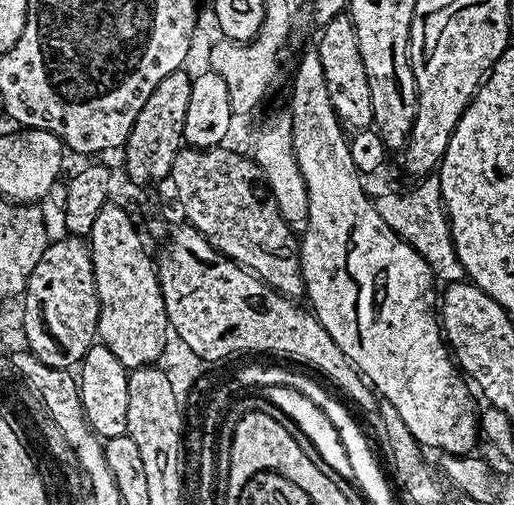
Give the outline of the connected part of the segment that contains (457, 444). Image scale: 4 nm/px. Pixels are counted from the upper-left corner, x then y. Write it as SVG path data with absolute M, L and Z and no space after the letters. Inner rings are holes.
M317 49L304 51L294 70L288 113L296 164L308 192L306 231L300 234L300 253L305 297L310 298L309 309L320 320L328 336L336 340L340 352L348 356L359 374L377 391L381 401L392 404L392 408L400 412L400 420L408 424L408 432L416 436L419 446L431 446L442 454L469 455L473 451L470 449L480 442L480 414L477 409L474 411L475 395L460 373L440 329L440 314L436 309L440 294L437 289L434 291L434 273L401 236L384 224L384 216L380 216L375 199L366 195L362 187L363 175L358 172L349 152L350 138L332 108L328 80L324 80L324 64L320 64Z

